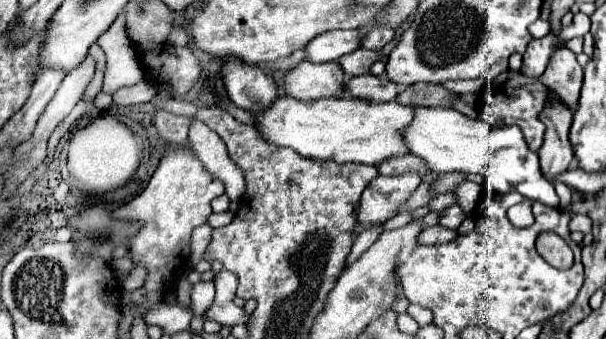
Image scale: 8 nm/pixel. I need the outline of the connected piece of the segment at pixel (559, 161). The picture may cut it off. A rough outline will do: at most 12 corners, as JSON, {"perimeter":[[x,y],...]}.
{"perimeter":[[554,95],[542,111],[540,169],[548,181],[574,159],[568,141],[572,111]]}

